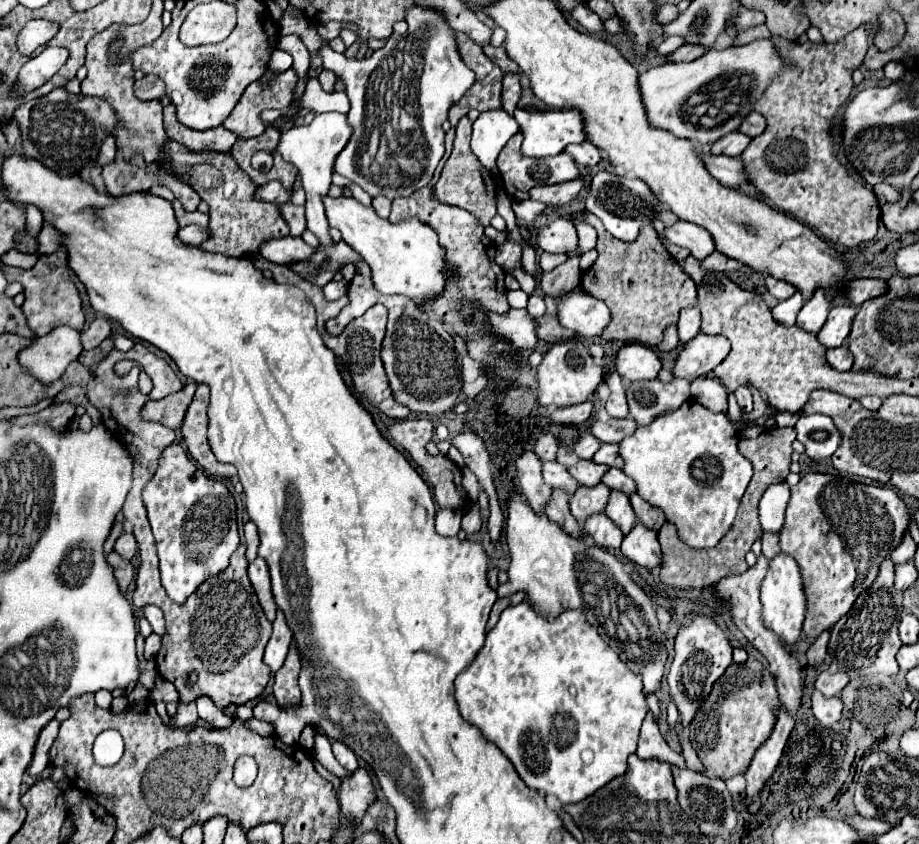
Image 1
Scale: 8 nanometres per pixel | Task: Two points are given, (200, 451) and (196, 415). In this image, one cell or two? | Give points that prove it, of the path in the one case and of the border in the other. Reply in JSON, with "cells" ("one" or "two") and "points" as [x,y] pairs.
{"cells":"one","points":[[198,451]]}

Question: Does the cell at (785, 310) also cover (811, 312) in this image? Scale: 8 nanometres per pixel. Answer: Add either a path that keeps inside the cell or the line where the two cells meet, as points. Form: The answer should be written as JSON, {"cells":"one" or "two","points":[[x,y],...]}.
{"cells":"two","points":[[796,324],[798,313],[800,312],[800,309],[804,306],[805,300]]}

